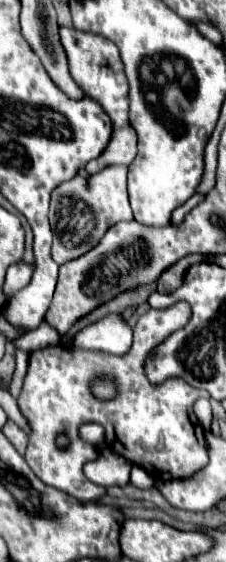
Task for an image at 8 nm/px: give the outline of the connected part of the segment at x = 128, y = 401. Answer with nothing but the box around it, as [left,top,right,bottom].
[17,301,209,501]

